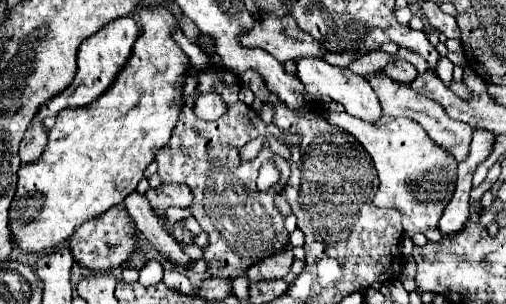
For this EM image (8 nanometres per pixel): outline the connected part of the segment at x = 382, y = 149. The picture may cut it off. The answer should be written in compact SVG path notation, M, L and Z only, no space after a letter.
M316 108L316 112L330 124L352 134L364 150L372 156L372 162L378 170L380 186L374 196L374 204L380 208L394 208L402 214L402 228L406 236L414 236L416 232L426 232L428 228L436 228L438 220L454 194L454 178L458 160L444 152L418 122L410 118L390 118L382 116L378 122L368 124L362 118L354 118L346 112L332 112L328 108Z

